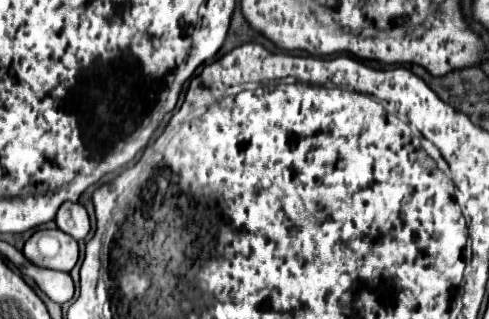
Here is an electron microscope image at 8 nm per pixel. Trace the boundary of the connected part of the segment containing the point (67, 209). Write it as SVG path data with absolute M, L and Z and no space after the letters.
M64 202L56 214L56 224L62 232L70 234L74 240L84 240L86 234L90 232L90 220L88 220L88 212L84 206L80 204L72 204L72 202Z

